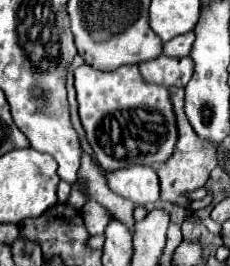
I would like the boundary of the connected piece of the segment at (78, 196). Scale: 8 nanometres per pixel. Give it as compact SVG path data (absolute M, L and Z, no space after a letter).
M83 153L81 167L79 167L79 173L77 173L77 181L71 185L71 195L67 199L67 205L81 211L89 199L101 203L105 209L115 213L133 231L135 203L121 199L119 195L109 191L109 187L105 183L105 175L101 173L101 167L87 153Z

